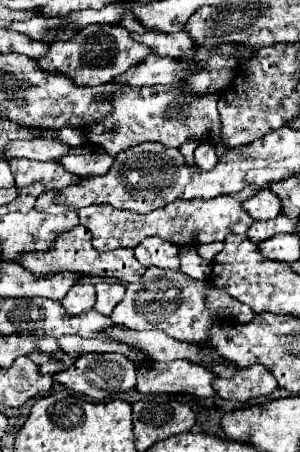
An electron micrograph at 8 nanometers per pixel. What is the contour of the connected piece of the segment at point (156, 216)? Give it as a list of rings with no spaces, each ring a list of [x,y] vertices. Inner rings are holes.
[[[246,186],[246,190],[240,190],[240,194],[224,194],[210,200],[172,202],[150,214],[116,210],[108,204],[96,204],[80,210],[80,224],[92,232],[92,246],[100,252],[110,252],[116,248],[136,248],[148,236],[158,236],[176,246],[198,246],[218,240],[222,242],[226,234],[246,234],[246,230],[252,226],[254,220],[250,220],[250,216],[242,210],[242,202],[256,192],[258,190],[254,186]]]

